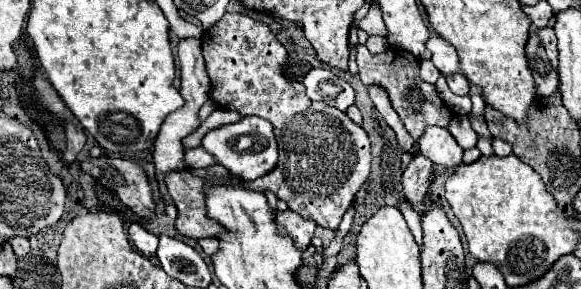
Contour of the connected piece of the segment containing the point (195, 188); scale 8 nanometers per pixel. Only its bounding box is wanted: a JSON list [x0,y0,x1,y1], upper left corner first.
[164,171,224,239]

